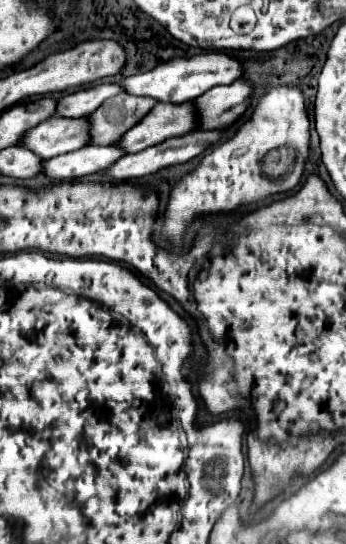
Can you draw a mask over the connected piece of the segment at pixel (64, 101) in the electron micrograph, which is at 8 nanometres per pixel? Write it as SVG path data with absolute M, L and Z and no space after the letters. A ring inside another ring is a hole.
M101 83L95 87L87 87L87 89L79 89L75 93L63 95L57 99L57 107L55 113L61 117L69 117L69 119L79 119L83 115L93 113L105 99L121 93L123 89L119 89L115 83Z

